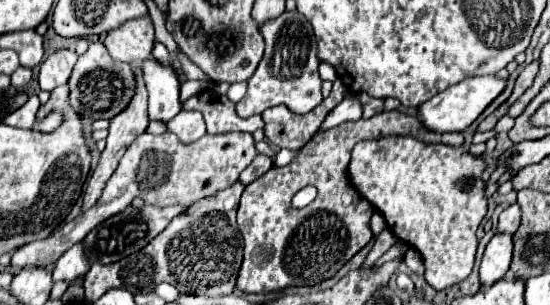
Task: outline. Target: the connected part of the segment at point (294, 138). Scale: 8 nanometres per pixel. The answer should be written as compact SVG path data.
M336 78L332 92L328 98L324 98L314 110L310 110L308 114L294 114L292 110L288 110L284 104L280 106L272 106L268 110L262 112L262 118L266 122L264 134L266 140L274 146L280 148L288 148L288 150L296 150L300 146L304 146L310 136L318 130L318 126L322 124L324 116L342 102L346 88L342 86L342 82Z

